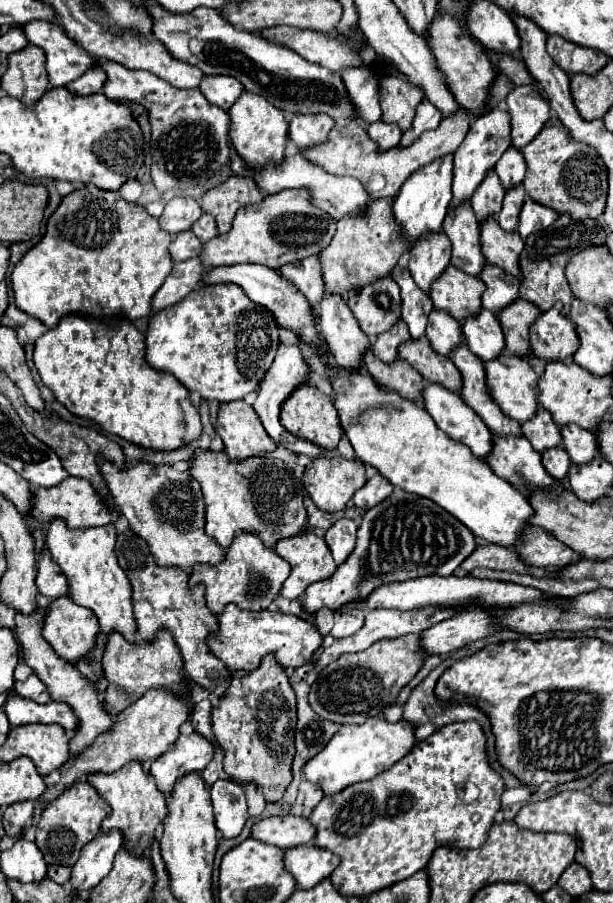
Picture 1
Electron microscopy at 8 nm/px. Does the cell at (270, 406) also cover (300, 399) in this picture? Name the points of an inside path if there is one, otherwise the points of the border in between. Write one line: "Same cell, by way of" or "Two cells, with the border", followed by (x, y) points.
Two cells, with the border (306, 384), (299, 386), (288, 397), (288, 400), (283, 404), (280, 419), (282, 425), (292, 435), (305, 439), (310, 443), (315, 443), (328, 453)

